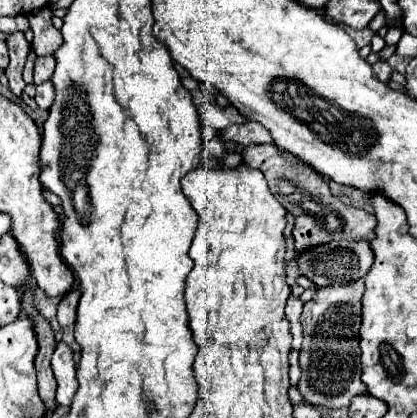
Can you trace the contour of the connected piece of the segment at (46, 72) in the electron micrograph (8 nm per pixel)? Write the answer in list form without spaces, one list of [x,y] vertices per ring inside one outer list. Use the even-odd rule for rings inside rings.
[[[43,56],[43,58],[37,58],[35,62],[35,74],[33,74],[33,82],[39,86],[43,82],[47,82],[51,76],[53,76],[53,70],[55,70],[55,58],[53,56]]]

